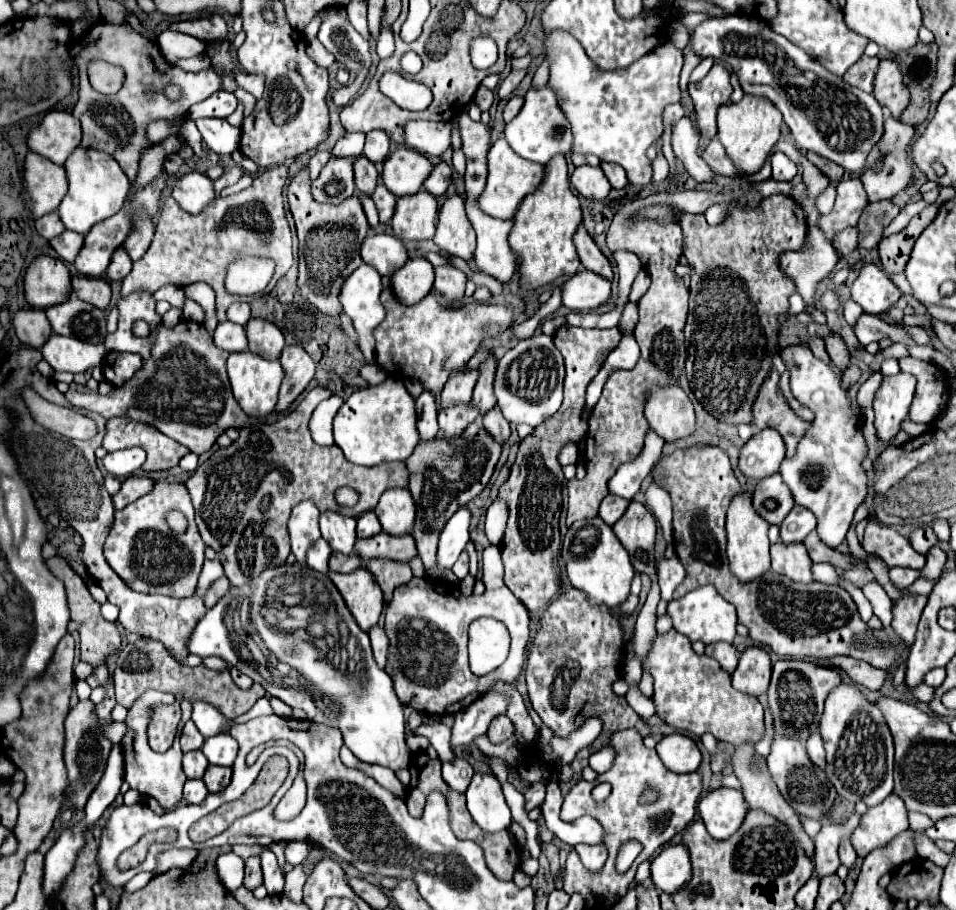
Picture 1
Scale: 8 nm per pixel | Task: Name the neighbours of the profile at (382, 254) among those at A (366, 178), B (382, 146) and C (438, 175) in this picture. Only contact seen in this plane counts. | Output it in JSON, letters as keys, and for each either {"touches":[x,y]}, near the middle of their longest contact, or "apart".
{"A":"apart","B":"apart","C":"apart"}

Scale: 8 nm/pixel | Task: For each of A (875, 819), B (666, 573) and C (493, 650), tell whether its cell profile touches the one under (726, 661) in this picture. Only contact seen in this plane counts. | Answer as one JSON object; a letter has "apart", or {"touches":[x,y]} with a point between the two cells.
{"A":"apart","B":"apart","C":"apart"}

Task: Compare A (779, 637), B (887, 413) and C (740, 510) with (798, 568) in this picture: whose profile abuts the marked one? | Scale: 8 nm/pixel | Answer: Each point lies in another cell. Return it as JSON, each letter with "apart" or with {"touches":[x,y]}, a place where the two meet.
{"A":{"touches":[790,578]},"B":"apart","C":{"touches":[770,556]}}

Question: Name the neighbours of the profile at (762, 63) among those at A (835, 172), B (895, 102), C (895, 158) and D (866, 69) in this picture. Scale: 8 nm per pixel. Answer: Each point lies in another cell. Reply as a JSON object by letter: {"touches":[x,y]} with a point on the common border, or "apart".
{"A":{"touches":[826,159]},"B":{"touches":[878,102]},"C":{"touches":[883,129]},"D":{"touches":[856,86]}}

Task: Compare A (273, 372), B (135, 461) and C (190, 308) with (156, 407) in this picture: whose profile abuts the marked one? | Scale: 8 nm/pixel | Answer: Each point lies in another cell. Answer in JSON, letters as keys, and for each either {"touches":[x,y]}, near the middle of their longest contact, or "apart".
{"A":{"touches":[231,389]},"B":"apart","C":{"touches":[193,321]}}

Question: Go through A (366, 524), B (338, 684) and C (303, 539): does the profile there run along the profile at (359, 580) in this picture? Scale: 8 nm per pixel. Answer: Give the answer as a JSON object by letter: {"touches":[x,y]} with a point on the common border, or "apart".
{"A":"apart","B":{"touches":[346,604]},"C":"apart"}

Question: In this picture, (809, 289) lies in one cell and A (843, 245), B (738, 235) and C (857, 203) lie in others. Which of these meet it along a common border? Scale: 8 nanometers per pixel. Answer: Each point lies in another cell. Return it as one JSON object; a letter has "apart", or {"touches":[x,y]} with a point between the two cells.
{"A":{"touches":[836,250]},"B":{"touches":[792,251]},"C":{"touches":[824,235]}}

